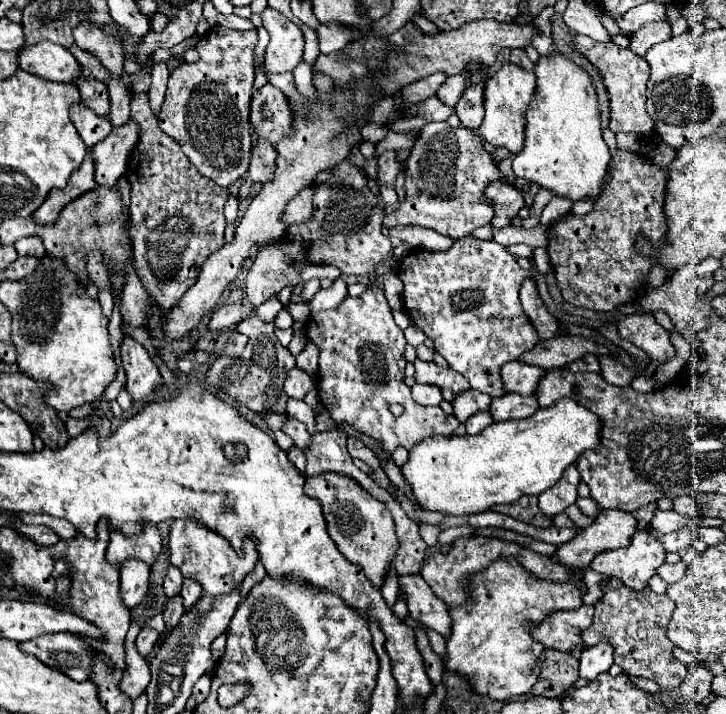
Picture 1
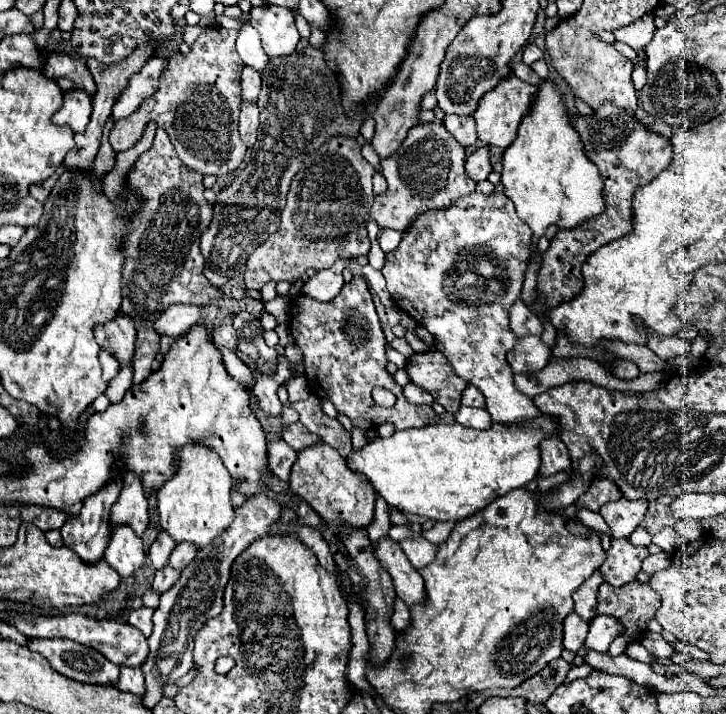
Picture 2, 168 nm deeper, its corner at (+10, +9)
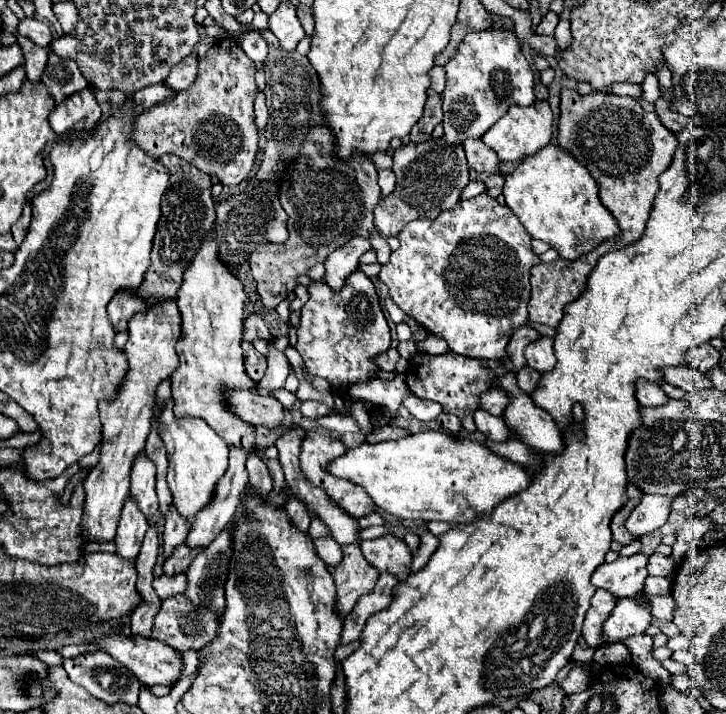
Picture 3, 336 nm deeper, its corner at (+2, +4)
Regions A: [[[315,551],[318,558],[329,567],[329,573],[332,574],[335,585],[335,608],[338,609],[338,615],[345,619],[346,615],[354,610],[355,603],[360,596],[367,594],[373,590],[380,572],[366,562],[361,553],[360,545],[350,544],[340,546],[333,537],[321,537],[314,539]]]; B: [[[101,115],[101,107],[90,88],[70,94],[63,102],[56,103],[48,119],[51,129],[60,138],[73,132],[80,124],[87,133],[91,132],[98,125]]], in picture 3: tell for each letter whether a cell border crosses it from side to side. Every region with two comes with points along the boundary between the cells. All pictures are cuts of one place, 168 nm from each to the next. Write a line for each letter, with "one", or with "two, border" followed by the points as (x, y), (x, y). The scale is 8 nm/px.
A: two, border (342, 546), (341, 559), (336, 565), (329, 567)
B: one

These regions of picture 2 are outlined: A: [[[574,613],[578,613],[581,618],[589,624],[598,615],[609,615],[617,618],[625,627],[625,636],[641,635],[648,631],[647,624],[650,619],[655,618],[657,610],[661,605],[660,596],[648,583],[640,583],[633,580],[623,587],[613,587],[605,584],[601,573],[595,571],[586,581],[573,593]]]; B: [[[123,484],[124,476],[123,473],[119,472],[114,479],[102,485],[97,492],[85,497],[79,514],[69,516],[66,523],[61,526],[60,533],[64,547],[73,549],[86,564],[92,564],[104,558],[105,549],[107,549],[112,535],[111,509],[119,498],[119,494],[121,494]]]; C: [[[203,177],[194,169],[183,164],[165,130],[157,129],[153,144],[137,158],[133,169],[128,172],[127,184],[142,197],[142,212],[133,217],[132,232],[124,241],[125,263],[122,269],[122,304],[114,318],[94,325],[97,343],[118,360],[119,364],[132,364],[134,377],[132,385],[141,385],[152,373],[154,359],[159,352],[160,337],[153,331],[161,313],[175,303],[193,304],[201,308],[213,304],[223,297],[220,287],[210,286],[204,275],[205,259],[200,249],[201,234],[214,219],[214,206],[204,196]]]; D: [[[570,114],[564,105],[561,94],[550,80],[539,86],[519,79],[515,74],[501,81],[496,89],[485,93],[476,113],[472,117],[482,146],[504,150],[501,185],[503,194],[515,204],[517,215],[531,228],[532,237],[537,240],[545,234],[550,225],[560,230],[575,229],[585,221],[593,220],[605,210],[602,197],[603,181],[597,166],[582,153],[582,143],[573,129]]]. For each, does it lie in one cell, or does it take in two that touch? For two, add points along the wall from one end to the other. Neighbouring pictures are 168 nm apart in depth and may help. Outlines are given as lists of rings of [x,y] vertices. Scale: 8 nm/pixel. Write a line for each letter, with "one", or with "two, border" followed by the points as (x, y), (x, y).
A: two, border (603, 583), (598, 587), (596, 594), (595, 612), (597, 615)
B: one
C: two, border (119, 310), (132, 318), (136, 331), (132, 363)
D: two, border (538, 86), (536, 94), (531, 101), (531, 108), (520, 122), (516, 137), (504, 150)

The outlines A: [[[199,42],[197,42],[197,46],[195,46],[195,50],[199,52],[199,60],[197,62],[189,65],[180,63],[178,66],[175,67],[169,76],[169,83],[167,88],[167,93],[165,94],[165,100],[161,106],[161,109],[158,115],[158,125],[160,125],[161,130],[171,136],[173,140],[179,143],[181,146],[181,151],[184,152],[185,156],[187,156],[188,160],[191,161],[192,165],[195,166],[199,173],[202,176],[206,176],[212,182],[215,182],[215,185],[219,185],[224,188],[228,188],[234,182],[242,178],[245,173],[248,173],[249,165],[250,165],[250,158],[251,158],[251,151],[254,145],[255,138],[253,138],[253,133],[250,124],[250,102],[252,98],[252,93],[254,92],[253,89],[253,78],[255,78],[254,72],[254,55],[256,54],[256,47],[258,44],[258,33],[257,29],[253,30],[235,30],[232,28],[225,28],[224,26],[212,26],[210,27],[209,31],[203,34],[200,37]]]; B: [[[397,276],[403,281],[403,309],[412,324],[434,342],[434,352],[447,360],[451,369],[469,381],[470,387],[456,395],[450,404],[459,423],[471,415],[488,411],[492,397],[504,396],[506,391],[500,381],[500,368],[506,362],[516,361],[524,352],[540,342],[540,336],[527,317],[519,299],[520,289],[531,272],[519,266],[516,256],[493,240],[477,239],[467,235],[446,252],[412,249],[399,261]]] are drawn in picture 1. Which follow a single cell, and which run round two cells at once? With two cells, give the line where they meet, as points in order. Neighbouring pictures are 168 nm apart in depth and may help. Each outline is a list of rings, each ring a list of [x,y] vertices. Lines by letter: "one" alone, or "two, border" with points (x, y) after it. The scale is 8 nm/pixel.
A: one
B: two, border (469, 387), (483, 391), (491, 397)

